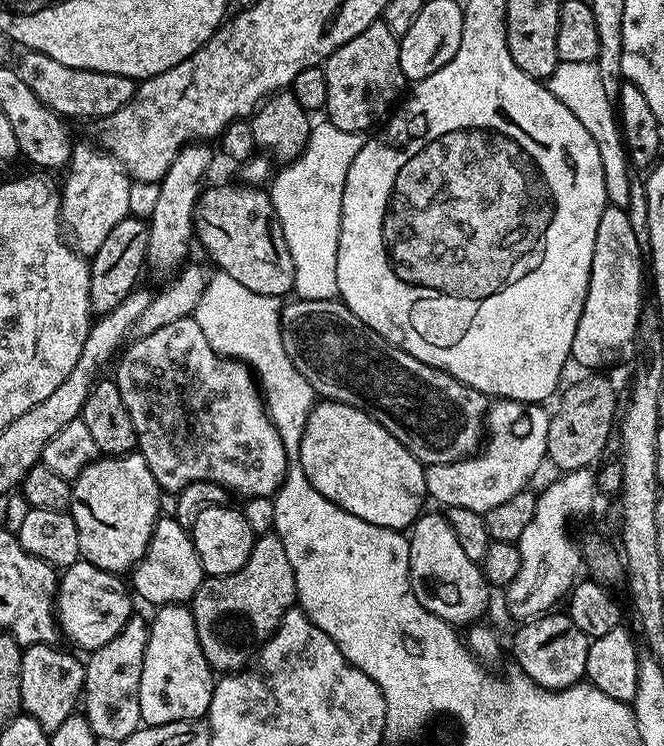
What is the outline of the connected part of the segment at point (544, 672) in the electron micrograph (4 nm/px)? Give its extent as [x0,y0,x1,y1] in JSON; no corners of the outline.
[512,610,590,688]

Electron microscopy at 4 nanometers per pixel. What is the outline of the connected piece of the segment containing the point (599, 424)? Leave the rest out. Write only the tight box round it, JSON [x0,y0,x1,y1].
[547,374,618,473]

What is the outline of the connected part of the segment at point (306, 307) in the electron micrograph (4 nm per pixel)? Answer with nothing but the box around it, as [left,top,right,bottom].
[280,299,490,466]

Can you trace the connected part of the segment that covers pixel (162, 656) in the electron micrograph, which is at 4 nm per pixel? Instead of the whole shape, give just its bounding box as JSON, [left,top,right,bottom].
[140,604,216,725]

